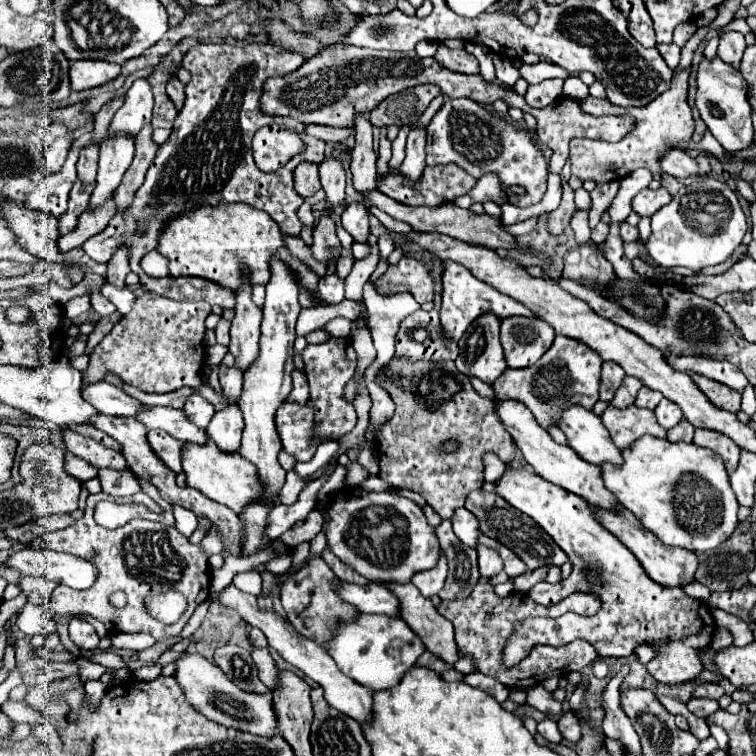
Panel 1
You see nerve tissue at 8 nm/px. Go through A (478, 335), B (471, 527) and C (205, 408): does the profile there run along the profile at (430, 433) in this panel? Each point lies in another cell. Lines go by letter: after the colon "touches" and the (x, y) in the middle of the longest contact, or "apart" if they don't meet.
A: touches (458, 369)
B: touches (454, 511)
C: apart

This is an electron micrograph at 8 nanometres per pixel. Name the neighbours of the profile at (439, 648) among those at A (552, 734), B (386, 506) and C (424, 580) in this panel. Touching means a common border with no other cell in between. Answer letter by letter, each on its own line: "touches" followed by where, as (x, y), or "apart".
A: apart
B: touches (398, 583)
C: touches (419, 591)

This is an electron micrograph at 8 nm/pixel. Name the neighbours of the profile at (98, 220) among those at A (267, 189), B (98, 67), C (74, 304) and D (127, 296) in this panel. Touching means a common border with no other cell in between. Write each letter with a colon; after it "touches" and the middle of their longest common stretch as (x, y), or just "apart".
A: touches (98, 232)
B: apart
C: apart
D: apart

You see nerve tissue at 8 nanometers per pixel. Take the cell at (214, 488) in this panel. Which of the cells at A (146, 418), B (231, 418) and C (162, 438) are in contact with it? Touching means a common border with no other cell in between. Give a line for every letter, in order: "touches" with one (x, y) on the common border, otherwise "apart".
A: touches (197, 443)
B: touches (218, 446)
C: touches (181, 457)

